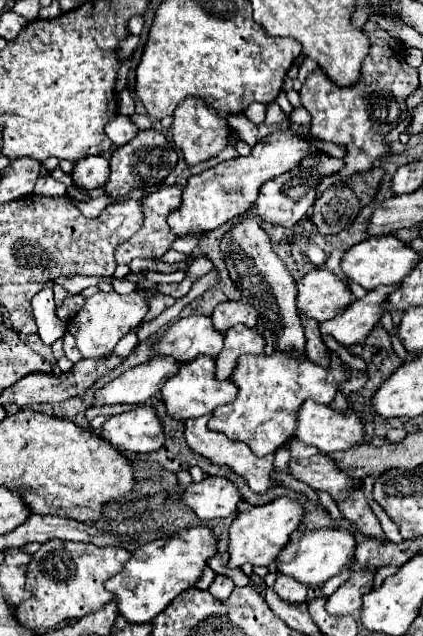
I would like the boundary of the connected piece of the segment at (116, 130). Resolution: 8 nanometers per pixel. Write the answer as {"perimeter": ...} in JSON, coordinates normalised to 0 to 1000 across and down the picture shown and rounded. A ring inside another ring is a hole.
{"perimeter":[[[279,181],[265,193],[255,193],[255,200],[251,200],[251,212],[260,215],[260,222],[274,228],[274,231],[284,231],[284,228],[298,228],[303,222],[312,222],[312,215],[322,215],[326,212],[326,200],[322,200],[322,193],[307,187],[307,184],[298,184],[298,181]]]}

